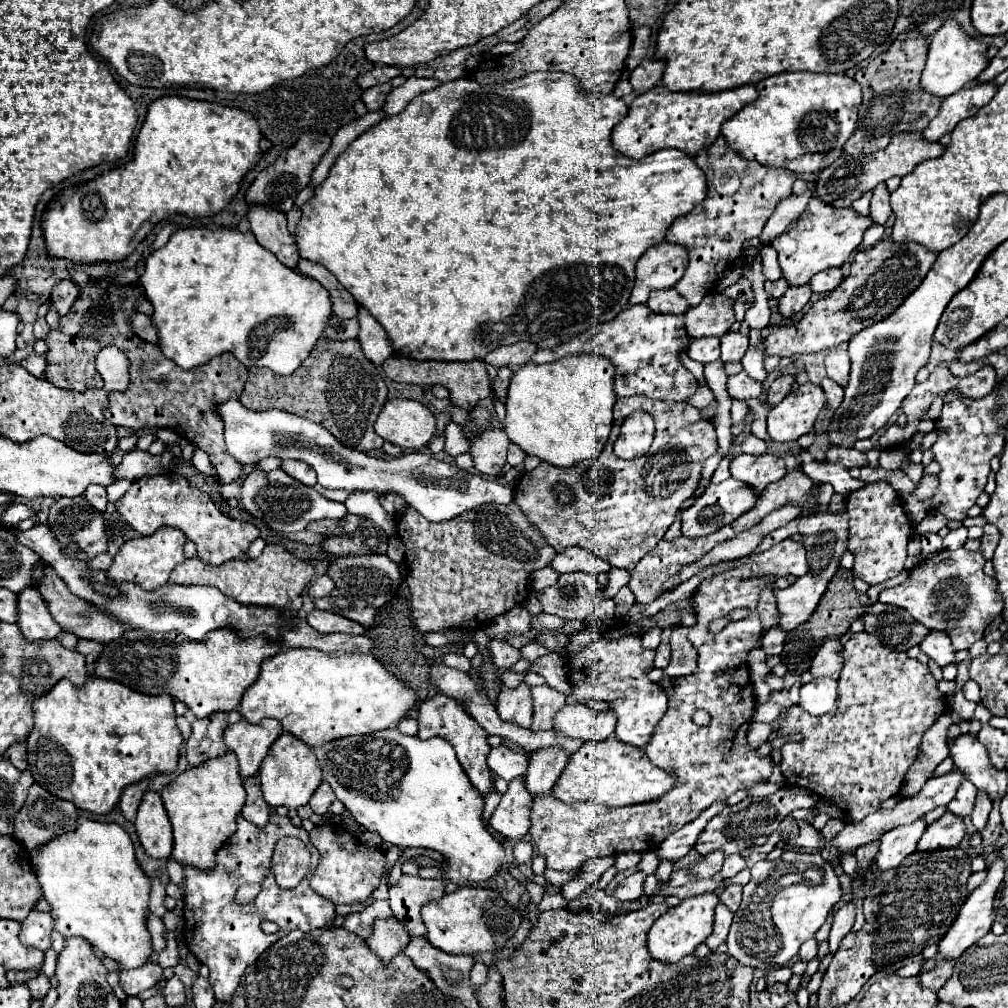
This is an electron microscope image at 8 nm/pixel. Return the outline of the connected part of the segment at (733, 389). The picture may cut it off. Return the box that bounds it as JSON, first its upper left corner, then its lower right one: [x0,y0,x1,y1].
[726,371,762,401]

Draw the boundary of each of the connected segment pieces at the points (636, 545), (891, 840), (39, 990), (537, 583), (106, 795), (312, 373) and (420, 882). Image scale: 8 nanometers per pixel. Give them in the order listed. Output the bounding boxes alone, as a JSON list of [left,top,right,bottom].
[[514,395,718,571],[876,817,928,871],[26,973,50,999],[530,567,558,591],[26,677,182,815],[240,339,386,453],[390,875,444,935]]

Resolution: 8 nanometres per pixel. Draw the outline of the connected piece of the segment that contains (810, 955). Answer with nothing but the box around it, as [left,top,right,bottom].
[800,937,818,961]

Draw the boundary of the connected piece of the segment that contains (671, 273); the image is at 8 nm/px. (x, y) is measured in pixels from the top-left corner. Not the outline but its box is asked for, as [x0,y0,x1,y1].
[630,243,688,305]

